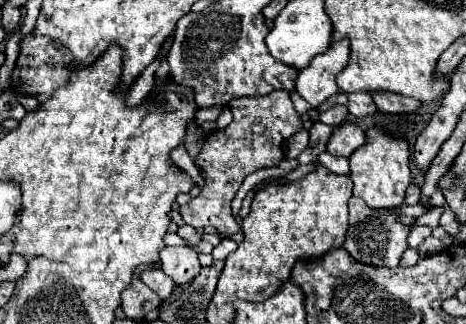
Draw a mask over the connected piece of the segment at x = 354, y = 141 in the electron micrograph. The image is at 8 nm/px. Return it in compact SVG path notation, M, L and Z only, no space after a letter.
M344 120L330 136L328 140L328 146L326 150L334 156L350 156L358 146L362 146L366 140L366 134L364 130L354 124L354 122L348 122Z

